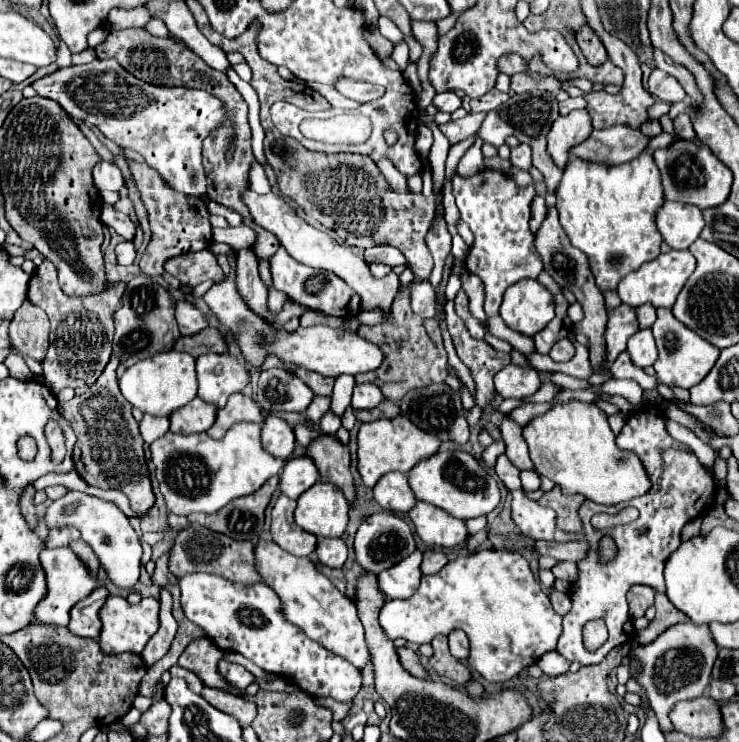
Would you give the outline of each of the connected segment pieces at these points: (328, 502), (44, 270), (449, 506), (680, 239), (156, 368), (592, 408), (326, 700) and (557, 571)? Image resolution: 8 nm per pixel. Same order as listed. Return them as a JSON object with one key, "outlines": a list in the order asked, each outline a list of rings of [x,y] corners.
{"outlines":[[[[315,483],[299,499],[295,521],[315,537],[341,537],[347,527],[349,503],[331,483]]],[[[45,259],[39,265],[29,281],[29,301],[41,307],[49,321],[51,321],[51,335],[49,335],[49,351],[43,365],[45,385],[57,393],[63,387],[91,387],[105,365],[111,359],[111,343],[113,343],[113,315],[119,307],[119,299],[125,291],[123,281],[105,281],[105,291],[101,295],[87,295],[87,297],[69,297],[61,291],[57,281],[55,265]]],[[[437,451],[429,459],[419,461],[407,473],[407,477],[409,477],[409,487],[413,489],[417,501],[441,507],[455,519],[463,521],[491,513],[501,499],[495,473],[485,469],[481,461],[473,459],[465,451]]],[[[665,201],[663,207],[657,211],[657,229],[663,235],[663,241],[671,249],[687,249],[699,237],[703,227],[705,227],[705,221],[703,221],[703,213],[699,207],[689,207],[687,203]]],[[[179,351],[155,353],[153,357],[137,361],[129,367],[121,379],[119,387],[123,397],[137,409],[149,415],[171,415],[175,409],[187,405],[197,395],[197,379],[195,379],[195,357]]],[[[577,399],[557,403],[543,415],[531,419],[523,427],[523,437],[529,445],[537,473],[557,483],[565,495],[581,493],[595,503],[613,505],[639,497],[651,487],[639,457],[631,451],[621,451],[615,445],[615,435],[609,429],[607,415],[595,403]]],[[[317,697],[315,698],[315,702],[319,706],[329,708],[332,712],[334,721],[343,720],[347,716],[350,708],[353,705],[352,702],[341,703],[341,702],[335,701],[330,697]]],[[[559,561],[553,569],[553,574],[556,578],[568,581],[569,583],[573,583],[577,577],[577,565],[573,563],[573,561]]]]}

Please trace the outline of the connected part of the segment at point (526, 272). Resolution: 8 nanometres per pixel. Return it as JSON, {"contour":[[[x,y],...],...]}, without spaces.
{"contour":[[[485,169],[473,177],[455,175],[451,179],[451,185],[461,219],[471,227],[475,235],[465,267],[469,273],[477,275],[485,285],[487,317],[497,317],[505,289],[521,279],[535,279],[543,271],[543,263],[535,251],[533,235],[529,229],[529,205],[535,197],[535,185],[519,187],[509,175],[493,169]]]}

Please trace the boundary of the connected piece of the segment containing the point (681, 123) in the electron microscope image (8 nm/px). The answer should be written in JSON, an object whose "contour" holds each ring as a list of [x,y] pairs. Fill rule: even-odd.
{"contour":[[[681,113],[675,121],[673,121],[674,129],[679,139],[693,139],[695,131],[691,125],[691,119],[687,113]]]}

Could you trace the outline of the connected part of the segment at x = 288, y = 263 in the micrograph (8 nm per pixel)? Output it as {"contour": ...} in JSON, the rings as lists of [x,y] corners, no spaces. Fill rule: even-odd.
{"contour":[[[279,247],[279,251],[271,257],[271,275],[273,275],[273,287],[283,291],[289,299],[297,301],[303,307],[309,307],[313,311],[321,311],[327,315],[335,315],[335,317],[349,317],[353,315],[349,309],[349,301],[353,295],[353,289],[349,285],[345,285],[343,279],[339,279],[335,273],[331,271],[323,271],[323,269],[313,269],[307,265],[297,263],[287,251],[285,247]]]}

